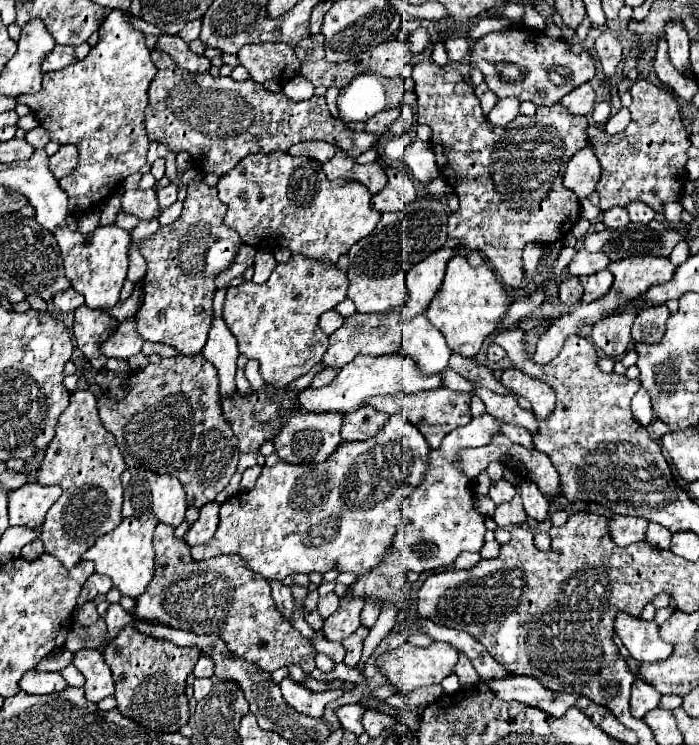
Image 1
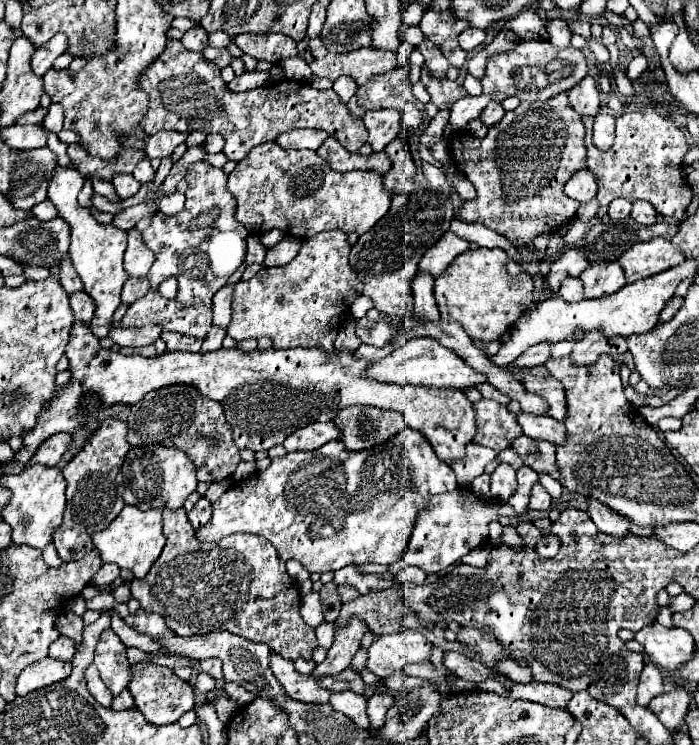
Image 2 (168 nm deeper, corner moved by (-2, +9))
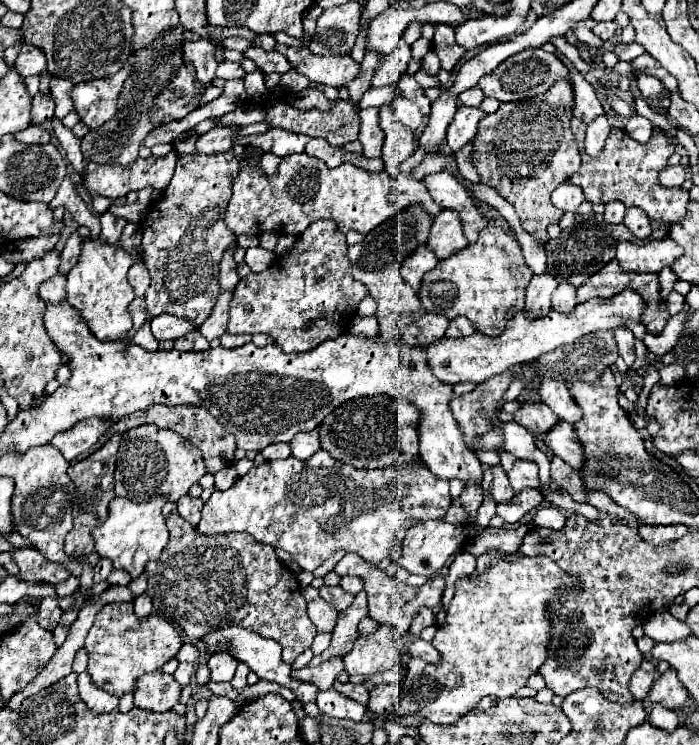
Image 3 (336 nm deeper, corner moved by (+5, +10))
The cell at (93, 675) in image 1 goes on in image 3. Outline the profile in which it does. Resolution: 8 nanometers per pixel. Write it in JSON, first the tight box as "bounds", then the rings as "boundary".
{"bounds":[85,604,183,696],"boundary":[[[133,604],[105,606],[95,616],[95,624],[89,630],[85,642],[85,650],[89,656],[87,672],[91,676],[91,682],[113,696],[135,692],[139,676],[159,670],[165,662],[173,660],[183,646],[183,636],[179,634],[175,624],[171,624],[159,614],[135,618],[131,608]]]}

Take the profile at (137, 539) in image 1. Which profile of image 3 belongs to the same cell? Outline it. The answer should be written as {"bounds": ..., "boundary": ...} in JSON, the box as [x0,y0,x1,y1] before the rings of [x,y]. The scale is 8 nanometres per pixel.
{"bounds":[93,496,169,578],"boundary":[[[165,496],[151,498],[149,502],[141,502],[141,504],[135,504],[127,498],[115,498],[109,504],[109,518],[93,530],[97,554],[109,558],[115,568],[129,572],[133,578],[141,576],[147,562],[157,560],[161,556],[161,550],[169,542],[169,530],[161,514],[165,502],[167,502]]]}

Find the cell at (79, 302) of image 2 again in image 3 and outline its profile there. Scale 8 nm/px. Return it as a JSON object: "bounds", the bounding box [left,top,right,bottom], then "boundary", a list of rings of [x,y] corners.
{"bounds":[39,274,65,302],"boundary":[[[57,274],[39,286],[39,296],[45,302],[65,302],[65,276]]]}

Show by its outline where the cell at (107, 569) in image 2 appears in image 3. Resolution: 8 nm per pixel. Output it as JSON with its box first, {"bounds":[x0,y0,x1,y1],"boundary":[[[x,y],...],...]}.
{"bounds":[93,558,113,584],"boundary":[[[99,558],[97,566],[95,566],[95,578],[93,578],[93,582],[95,582],[95,584],[103,582],[103,580],[109,576],[109,572],[111,572],[111,570],[113,570],[111,560],[109,560],[109,558]]]}

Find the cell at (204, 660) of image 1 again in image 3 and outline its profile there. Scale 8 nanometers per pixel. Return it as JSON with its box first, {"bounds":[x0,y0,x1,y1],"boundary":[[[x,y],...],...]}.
{"bounds":[209,654,237,682],"boundary":[[[213,654],[209,658],[209,668],[211,668],[211,680],[213,682],[231,682],[237,662],[229,654]]]}

